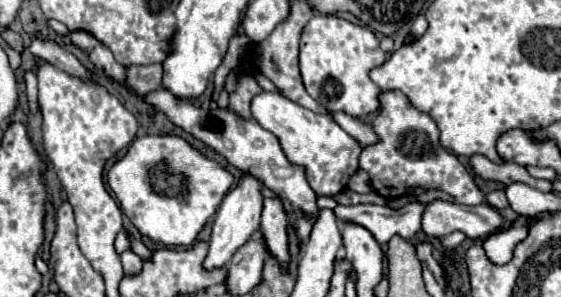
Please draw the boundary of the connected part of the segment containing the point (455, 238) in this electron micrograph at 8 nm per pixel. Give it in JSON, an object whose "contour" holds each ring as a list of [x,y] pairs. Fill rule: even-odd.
{"contour":[[[456,231],[450,235],[441,237],[439,240],[440,240],[442,247],[444,249],[449,250],[461,244],[464,240],[466,240],[466,238],[467,237],[465,234],[463,234],[462,232]]]}

